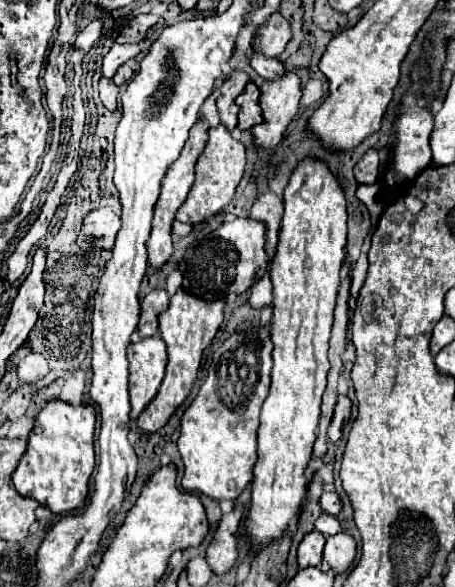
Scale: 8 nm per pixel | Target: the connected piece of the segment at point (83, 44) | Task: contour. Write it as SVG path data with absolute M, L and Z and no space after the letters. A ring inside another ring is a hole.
M92 20L92 22L78 34L76 44L74 44L76 52L72 52L72 60L70 60L70 62L72 62L72 68L76 68L76 78L80 78L80 74L82 74L82 60L84 60L84 56L88 54L88 50L92 48L92 44L98 40L100 32L102 32L102 22L100 22L100 20Z

